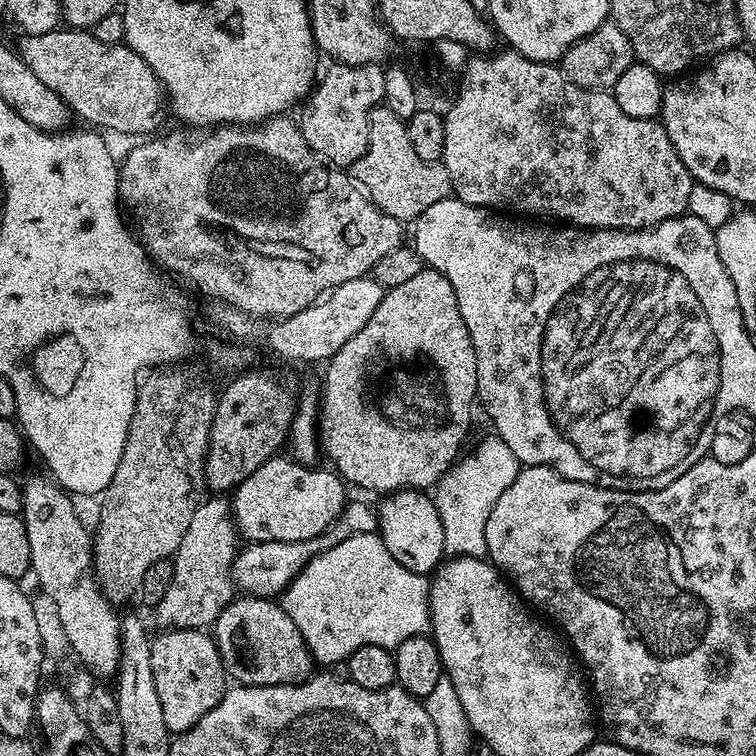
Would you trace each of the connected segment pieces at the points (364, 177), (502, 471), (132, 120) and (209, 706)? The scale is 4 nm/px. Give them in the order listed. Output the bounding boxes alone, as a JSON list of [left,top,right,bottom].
[[350,106,452,222],[432,434,521,557],[18,26,166,137],[150,628,226,733]]

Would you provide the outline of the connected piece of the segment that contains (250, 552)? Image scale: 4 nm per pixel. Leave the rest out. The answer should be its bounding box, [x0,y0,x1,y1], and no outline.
[233,499,379,598]

